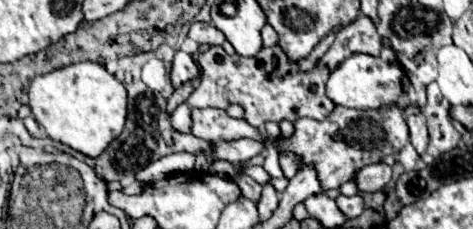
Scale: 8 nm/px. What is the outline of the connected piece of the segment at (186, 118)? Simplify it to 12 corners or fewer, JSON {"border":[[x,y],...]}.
{"border":[[180,103],[172,113],[172,127],[190,131],[190,107]]}

